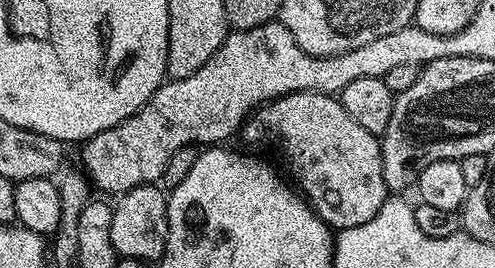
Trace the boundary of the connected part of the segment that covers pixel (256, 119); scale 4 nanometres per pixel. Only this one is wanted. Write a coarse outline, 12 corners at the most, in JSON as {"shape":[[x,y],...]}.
{"shape":[[339,97],[256,107],[242,135],[277,146],[333,231],[374,220],[390,191],[380,138]]}

